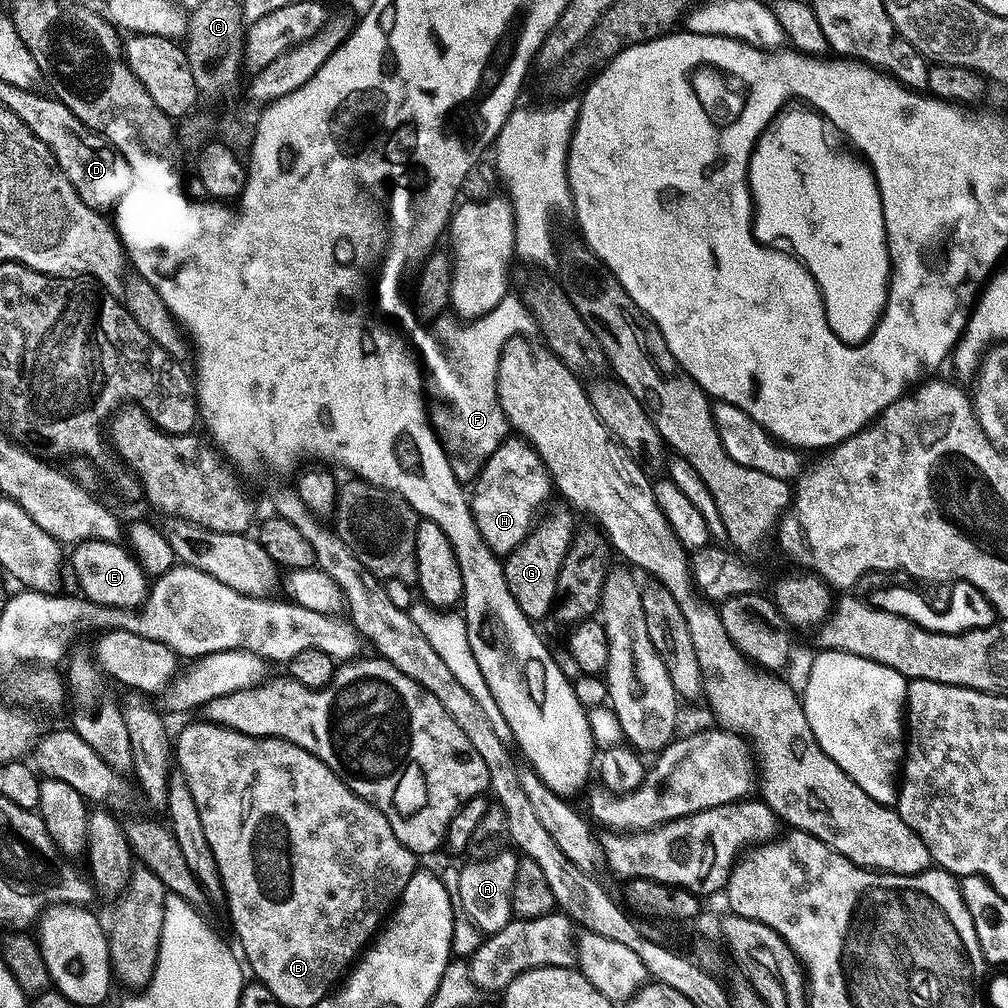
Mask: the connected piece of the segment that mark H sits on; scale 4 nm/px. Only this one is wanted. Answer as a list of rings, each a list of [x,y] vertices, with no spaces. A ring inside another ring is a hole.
[[[514,436],[481,465],[475,484],[470,499],[479,533],[496,556],[506,558],[531,536],[536,513],[554,494],[552,476],[532,445]]]

